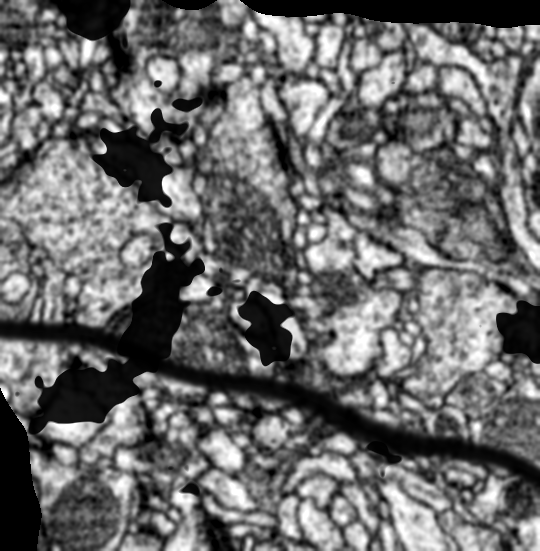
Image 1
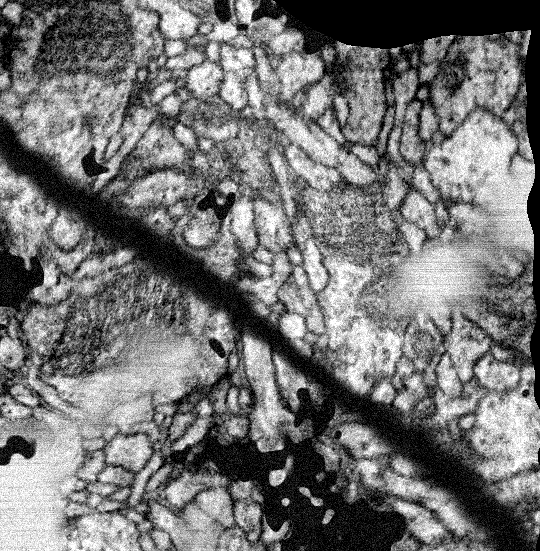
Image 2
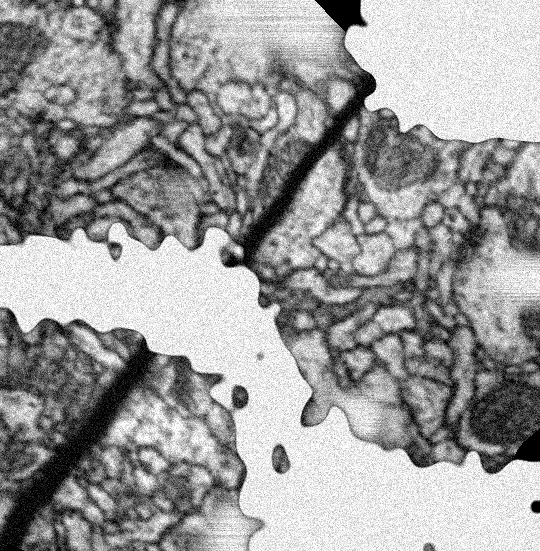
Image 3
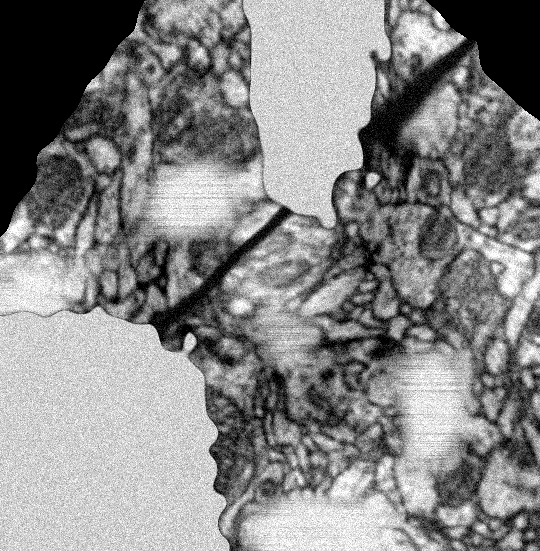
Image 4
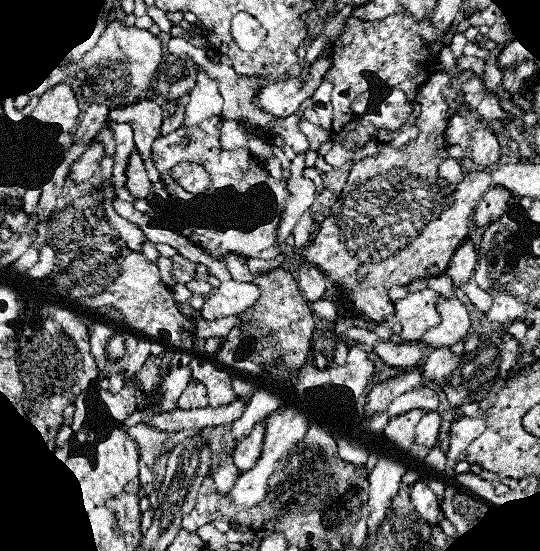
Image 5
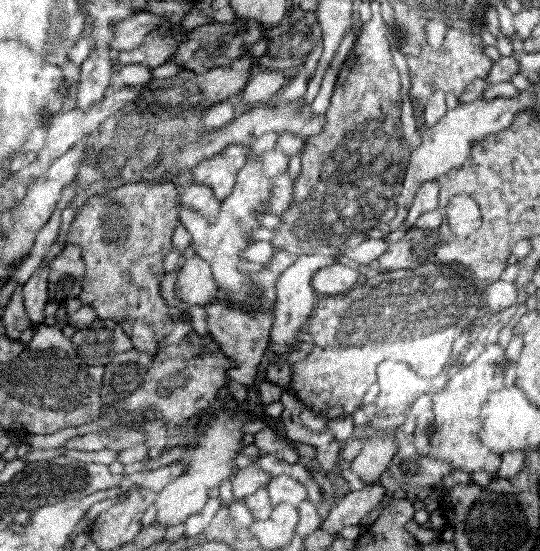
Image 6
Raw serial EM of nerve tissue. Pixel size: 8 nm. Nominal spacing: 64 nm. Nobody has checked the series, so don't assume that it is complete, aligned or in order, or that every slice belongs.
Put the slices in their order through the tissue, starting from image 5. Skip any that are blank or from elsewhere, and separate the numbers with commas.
5, 4, 3, 2, 6, 1

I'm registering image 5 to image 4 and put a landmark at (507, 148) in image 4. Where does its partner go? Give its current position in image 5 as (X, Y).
(24, 369)

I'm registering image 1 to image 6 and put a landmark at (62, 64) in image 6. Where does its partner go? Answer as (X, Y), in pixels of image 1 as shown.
(536, 152)

